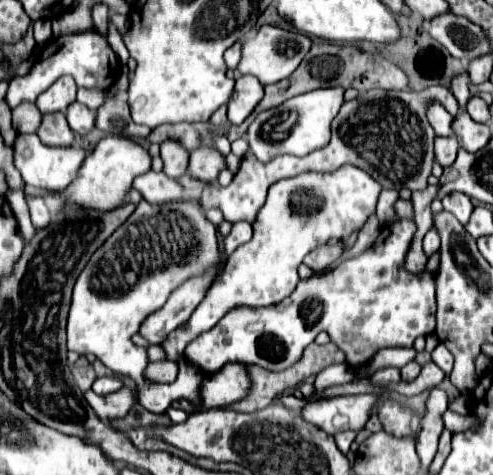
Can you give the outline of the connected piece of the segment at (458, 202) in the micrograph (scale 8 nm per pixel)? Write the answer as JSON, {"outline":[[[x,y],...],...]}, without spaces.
{"outline":[[[451,192],[447,194],[443,200],[443,210],[451,212],[461,224],[465,224],[473,212],[473,204],[471,204],[471,198],[467,198],[465,194],[461,192]]]}

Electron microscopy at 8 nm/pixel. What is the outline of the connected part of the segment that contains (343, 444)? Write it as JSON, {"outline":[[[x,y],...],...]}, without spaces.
{"outline":[[[349,430],[349,432],[337,432],[337,434],[335,434],[337,448],[339,448],[343,454],[347,454],[347,452],[349,452],[351,442],[355,440],[355,436],[357,436],[357,432],[353,432],[353,430]]]}

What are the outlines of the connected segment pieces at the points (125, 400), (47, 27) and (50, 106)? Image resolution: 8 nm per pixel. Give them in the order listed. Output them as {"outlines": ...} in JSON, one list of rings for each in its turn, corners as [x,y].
{"outlines":[[[[121,388],[119,392],[107,396],[99,396],[93,390],[87,390],[85,398],[89,406],[97,412],[97,416],[101,416],[105,422],[111,422],[113,418],[123,418],[135,404],[135,394],[131,394],[129,388]]],[[[35,20],[35,24],[33,24],[33,30],[35,30],[35,41],[38,46],[43,46],[53,37],[52,27],[50,24],[50,20]]],[[[61,76],[53,82],[53,86],[49,86],[45,92],[39,94],[37,106],[43,114],[65,112],[65,108],[75,100],[75,92],[77,92],[77,86],[73,76]]]]}

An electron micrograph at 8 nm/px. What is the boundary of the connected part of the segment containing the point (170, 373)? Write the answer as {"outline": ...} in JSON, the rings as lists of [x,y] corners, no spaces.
{"outline":[[[163,360],[163,362],[151,362],[145,370],[147,378],[153,378],[157,382],[173,382],[177,378],[177,364]]]}

